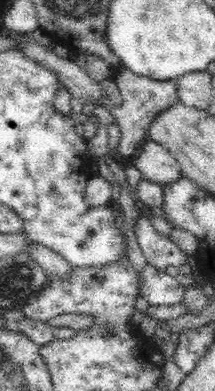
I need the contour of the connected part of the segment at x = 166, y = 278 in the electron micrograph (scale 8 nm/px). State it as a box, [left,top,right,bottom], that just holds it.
[138,263,186,307]

